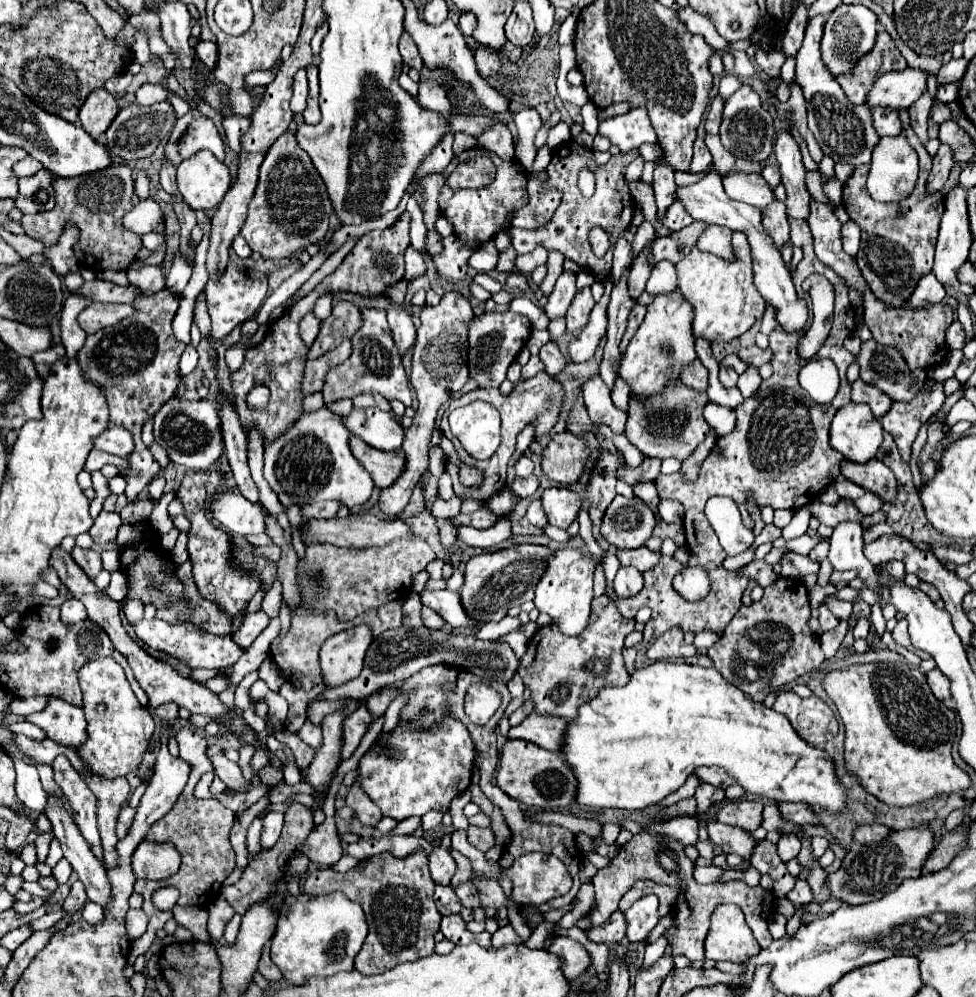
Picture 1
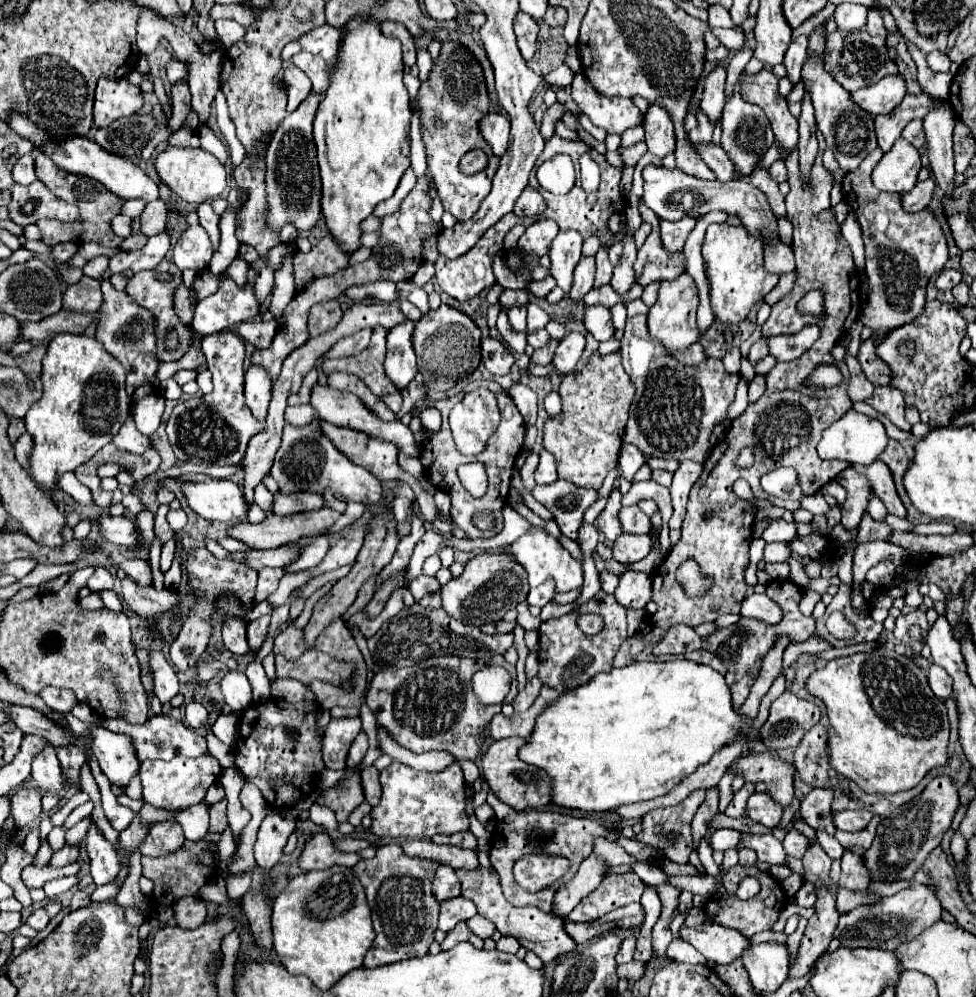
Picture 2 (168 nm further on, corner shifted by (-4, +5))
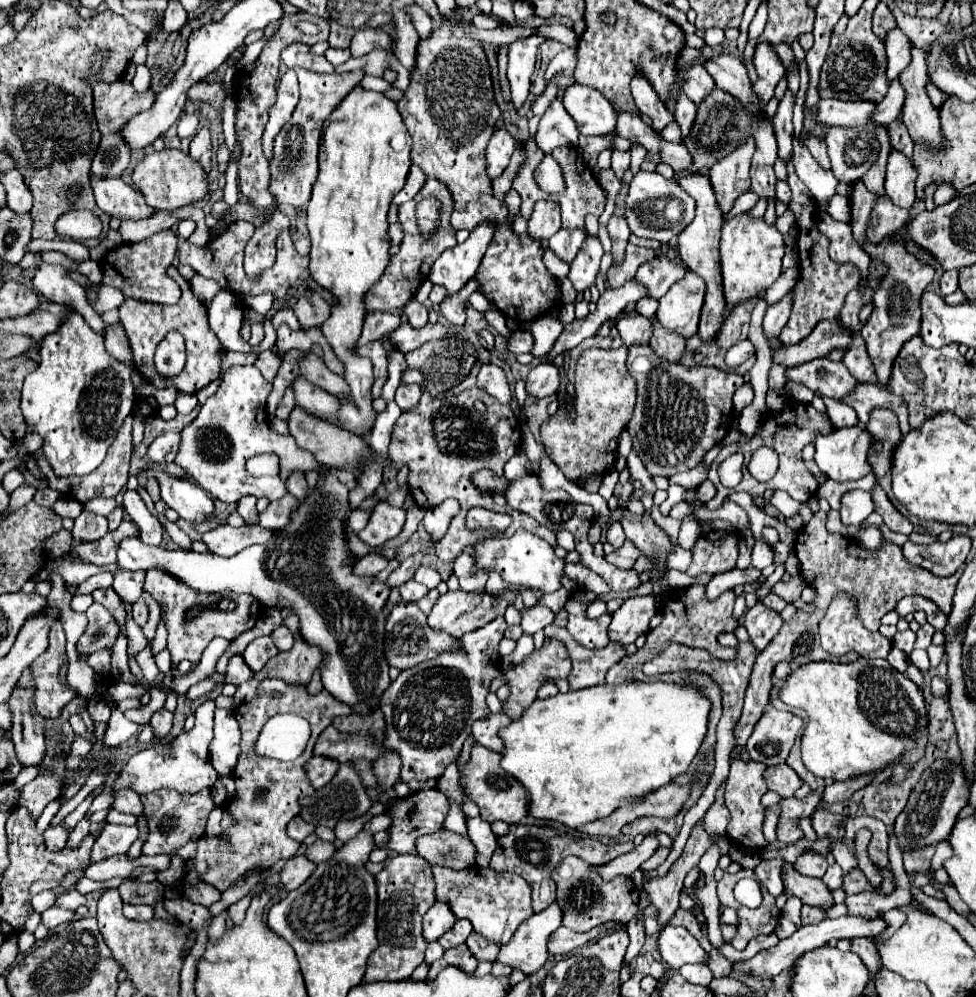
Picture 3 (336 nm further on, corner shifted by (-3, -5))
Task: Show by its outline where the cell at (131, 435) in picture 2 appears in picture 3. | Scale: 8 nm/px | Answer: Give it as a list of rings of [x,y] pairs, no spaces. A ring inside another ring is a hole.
[[[169,431],[159,435],[147,449],[147,457],[155,463],[171,463],[177,455],[179,447],[179,431]]]

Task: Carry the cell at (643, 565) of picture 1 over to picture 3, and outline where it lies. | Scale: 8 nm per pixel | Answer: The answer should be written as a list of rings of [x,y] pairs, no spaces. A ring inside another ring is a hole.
[[[625,541],[625,545],[623,545],[621,549],[615,549],[615,551],[613,551],[611,555],[607,555],[605,559],[607,559],[611,565],[619,567],[619,569],[633,569],[633,565],[635,565],[635,561],[639,559],[639,555],[641,555],[641,551],[637,551],[637,547],[633,547],[633,543]]]

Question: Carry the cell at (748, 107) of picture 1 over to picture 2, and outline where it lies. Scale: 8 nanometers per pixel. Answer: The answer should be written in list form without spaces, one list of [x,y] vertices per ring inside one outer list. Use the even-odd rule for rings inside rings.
[[[736,85],[736,93],[724,107],[722,141],[720,143],[726,149],[730,161],[734,161],[734,169],[736,169],[738,177],[748,177],[754,171],[754,167],[758,165],[758,161],[764,157],[768,147],[774,143],[774,133],[770,129],[770,123],[768,123],[764,111],[758,105],[746,103],[740,97],[740,85]]]

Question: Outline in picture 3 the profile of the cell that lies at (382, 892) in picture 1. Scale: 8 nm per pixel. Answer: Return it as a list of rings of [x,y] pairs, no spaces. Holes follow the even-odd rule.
[[[389,855],[385,869],[375,875],[377,883],[377,939],[379,947],[367,961],[365,981],[409,979],[425,959],[427,941],[423,937],[423,915],[435,903],[435,879],[431,865],[419,855]]]

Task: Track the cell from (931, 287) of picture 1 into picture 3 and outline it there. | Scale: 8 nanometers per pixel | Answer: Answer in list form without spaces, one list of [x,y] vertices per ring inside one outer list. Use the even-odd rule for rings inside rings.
[[[945,271],[941,277],[941,293],[943,295],[951,295],[959,289],[959,281],[957,281],[957,271]]]

